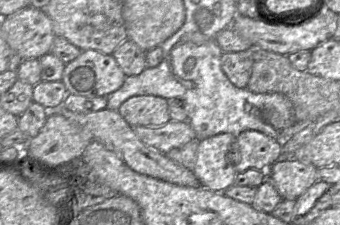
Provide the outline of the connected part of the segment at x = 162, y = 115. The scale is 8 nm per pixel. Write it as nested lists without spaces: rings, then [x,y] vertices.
[[[153,95],[131,97],[117,111],[131,127],[160,127],[170,121],[168,101]]]

